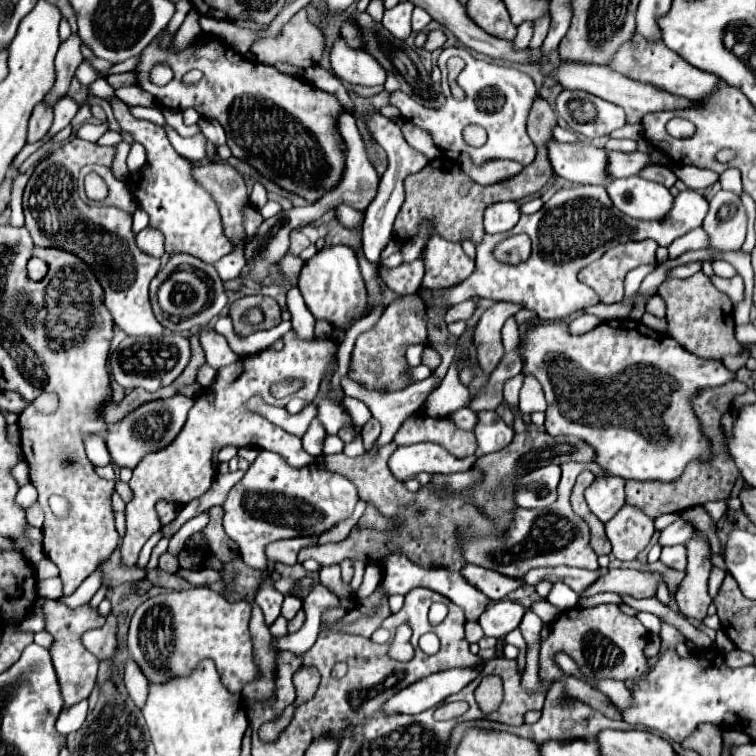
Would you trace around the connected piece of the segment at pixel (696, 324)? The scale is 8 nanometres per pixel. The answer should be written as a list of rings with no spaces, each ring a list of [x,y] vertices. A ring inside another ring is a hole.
[[[696,272],[690,278],[684,280],[664,280],[658,288],[658,294],[652,296],[646,304],[646,312],[654,316],[668,318],[668,336],[674,338],[682,348],[690,350],[692,354],[700,358],[710,360],[722,360],[728,354],[740,354],[742,346],[734,338],[734,318],[732,318],[732,300],[714,288],[708,276],[702,272]],[[660,296],[664,298],[660,298]],[[666,302],[666,304],[664,304]]]

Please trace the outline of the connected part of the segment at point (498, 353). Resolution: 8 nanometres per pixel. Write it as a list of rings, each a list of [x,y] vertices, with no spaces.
[[[496,302],[482,314],[474,334],[474,346],[476,346],[478,366],[484,370],[484,374],[490,374],[500,362],[500,358],[504,356],[500,328],[516,310],[518,304],[514,302]]]

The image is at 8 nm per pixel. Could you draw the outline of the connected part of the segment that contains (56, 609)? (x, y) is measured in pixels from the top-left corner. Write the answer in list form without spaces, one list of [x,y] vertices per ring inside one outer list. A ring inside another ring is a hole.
[[[46,600],[44,604],[36,602],[36,606],[42,606],[42,610],[46,614],[46,630],[54,636],[54,646],[50,648],[50,654],[52,654],[52,664],[54,664],[54,670],[58,676],[60,692],[64,698],[64,710],[66,710],[66,708],[74,706],[78,700],[84,700],[88,696],[88,692],[92,692],[92,688],[94,688],[96,672],[98,672],[98,658],[84,648],[82,634],[86,630],[102,626],[104,618],[98,616],[98,612],[88,606],[70,610],[68,606],[60,604],[56,600]]]

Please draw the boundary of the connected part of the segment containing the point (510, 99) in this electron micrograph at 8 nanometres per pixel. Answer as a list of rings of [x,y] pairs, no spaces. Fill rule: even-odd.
[[[444,48],[438,58],[438,66],[442,70],[442,92],[446,96],[446,104],[440,110],[428,110],[424,106],[420,106],[418,102],[412,102],[412,98],[406,96],[404,92],[394,92],[390,96],[390,104],[400,110],[402,118],[424,128],[424,130],[430,130],[434,144],[438,148],[468,152],[476,164],[490,160],[490,158],[508,158],[508,160],[516,160],[524,166],[530,164],[536,156],[536,148],[526,132],[526,120],[528,120],[528,112],[530,112],[534,100],[538,98],[534,80],[514,68],[504,68],[504,66],[496,66],[486,60],[478,60],[478,58],[470,56],[470,52],[466,48]],[[452,56],[460,56],[466,62],[464,70],[460,72],[460,88],[466,92],[466,100],[462,100],[462,102],[458,102],[450,96],[450,88],[446,82],[446,60]],[[492,90],[494,90],[496,98],[502,98],[502,106],[494,112],[492,112]],[[470,124],[478,124],[488,132],[488,140],[484,146],[474,148],[464,140],[462,132]]]

